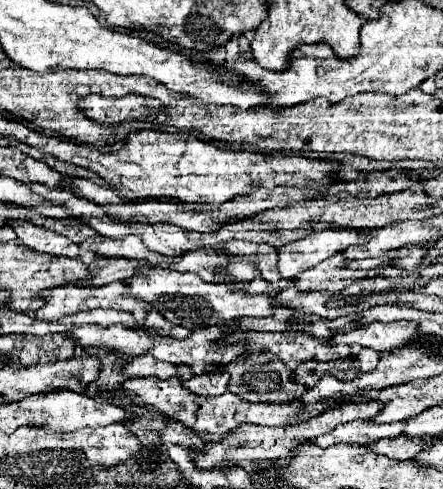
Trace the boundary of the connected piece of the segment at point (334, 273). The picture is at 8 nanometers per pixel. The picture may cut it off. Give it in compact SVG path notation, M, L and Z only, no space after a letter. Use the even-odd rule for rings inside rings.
M335 254L325 262L317 264L313 270L303 272L293 284L303 292L309 292L309 290L339 292L347 288L353 280L367 278L367 276L369 276L367 270L353 270L343 258L343 254Z

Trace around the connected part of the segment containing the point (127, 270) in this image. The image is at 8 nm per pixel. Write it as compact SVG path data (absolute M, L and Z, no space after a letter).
M115 258L109 262L109 266L99 268L95 272L95 286L105 286L117 280L127 280L135 274L137 266L153 266L153 264L145 264L139 260L125 260L125 258Z

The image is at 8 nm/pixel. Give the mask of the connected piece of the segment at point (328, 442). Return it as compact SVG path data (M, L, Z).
M351 422L349 426L339 426L329 434L315 440L318 446L333 446L333 444L373 444L381 438L397 438L403 434L405 422L391 424L375 424L375 422Z

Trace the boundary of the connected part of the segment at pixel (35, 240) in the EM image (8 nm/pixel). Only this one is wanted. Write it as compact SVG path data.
M7 220L5 226L11 226L17 234L17 238L29 246L35 252L51 254L51 256L67 256L67 248L73 246L73 242L61 234L55 234L47 228L33 226L25 220Z

